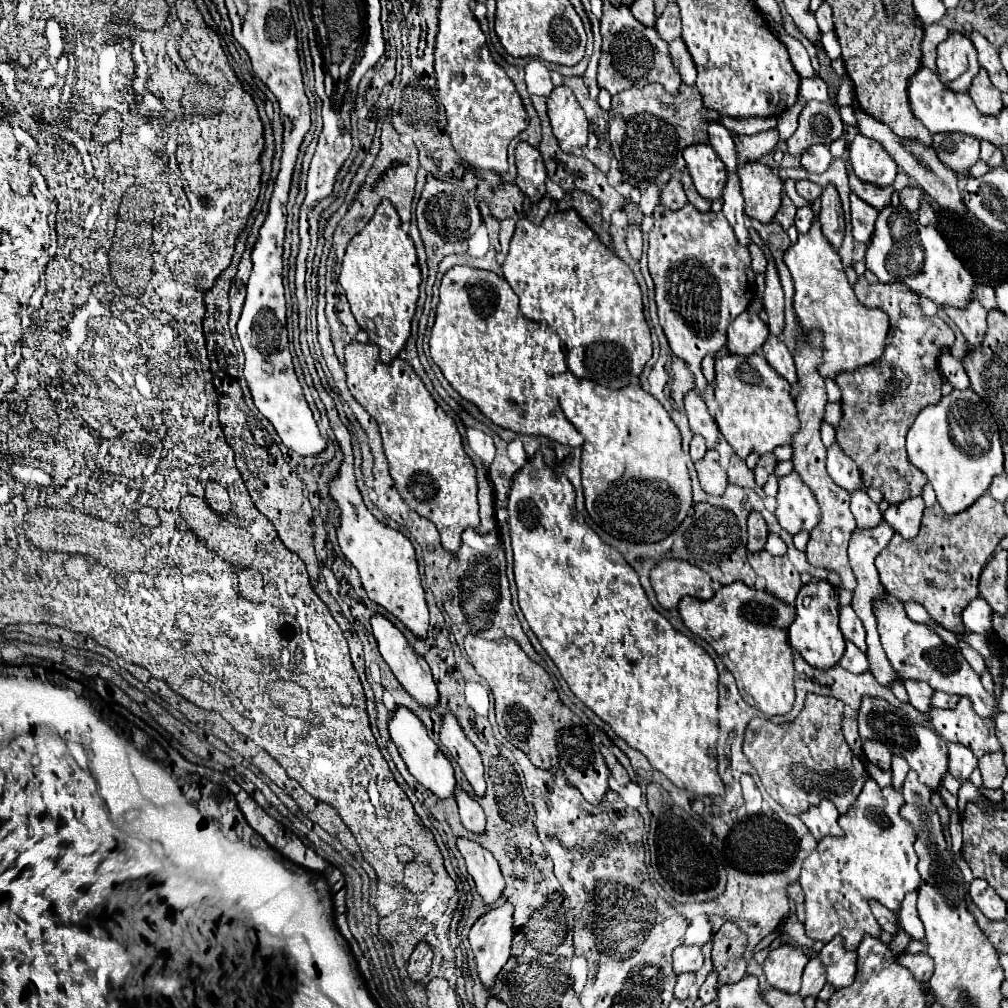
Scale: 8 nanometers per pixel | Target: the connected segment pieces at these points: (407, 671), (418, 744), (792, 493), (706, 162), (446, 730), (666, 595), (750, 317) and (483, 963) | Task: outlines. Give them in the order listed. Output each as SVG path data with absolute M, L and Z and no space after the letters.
M372 614L370 618L370 624L372 624L372 632L374 632L374 638L378 642L378 648L380 648L380 654L384 658L384 662L390 666L390 670L394 672L394 676L398 678L398 682L406 688L408 694L412 694L420 704L432 708L436 702L438 702L438 690L436 690L436 684L432 680L432 672L430 672L430 666L426 664L426 660L408 644L406 636L382 614Z
M398 706L388 722L388 732L392 742L396 744L402 760L406 762L410 774L428 790L432 790L438 798L448 798L454 792L456 786L456 778L454 778L454 768L450 764L450 760L442 754L442 750L436 746L436 742L428 736L426 726L422 726L420 718L414 716L410 710L406 710L404 706Z
M796 472L780 478L774 514L780 526L790 534L796 534L800 530L812 530L818 524L820 508L814 500L814 494Z
M692 144L684 150L684 160L698 194L706 200L718 200L726 184L726 168L712 146Z
M448 710L442 716L442 726L440 726L440 742L450 750L450 754L456 758L458 766L462 768L464 776L472 784L474 792L478 796L484 796L486 792L486 782L484 782L484 766L480 760L478 750L474 744L466 738L458 718Z
M658 562L650 572L650 582L660 606L666 610L676 608L682 596L694 596L698 600L710 600L714 596L710 576L690 562Z
M742 312L728 326L728 350L730 354L750 356L760 350L764 340L768 338L768 326L752 312Z
M506 902L482 914L470 928L468 940L474 950L478 976L484 986L492 986L496 974L510 958L510 942L514 932L512 912L514 906Z

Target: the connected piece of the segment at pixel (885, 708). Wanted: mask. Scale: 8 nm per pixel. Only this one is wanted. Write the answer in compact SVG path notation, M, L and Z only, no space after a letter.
M872 696L862 698L862 704L856 712L856 722L858 722L858 734L862 740L878 740L886 744L892 754L908 760L910 768L916 770L918 780L922 784L930 786L932 790L940 786L940 780L944 772L948 770L948 762L946 762L948 748L946 748L946 742L942 742L940 736L932 728L924 728L920 724L910 722L910 716L904 710L894 708L886 700L872 698Z

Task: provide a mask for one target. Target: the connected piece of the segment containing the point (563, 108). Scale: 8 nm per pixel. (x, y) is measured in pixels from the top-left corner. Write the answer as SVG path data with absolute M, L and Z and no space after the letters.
M556 86L550 92L546 106L552 132L560 148L570 154L576 148L582 148L588 140L588 120L574 92L568 86Z

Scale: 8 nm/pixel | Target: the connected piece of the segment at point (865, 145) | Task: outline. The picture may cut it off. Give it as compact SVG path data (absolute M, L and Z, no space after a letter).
M856 134L850 144L850 160L854 174L876 186L890 186L898 174L898 166L884 146L862 134Z

